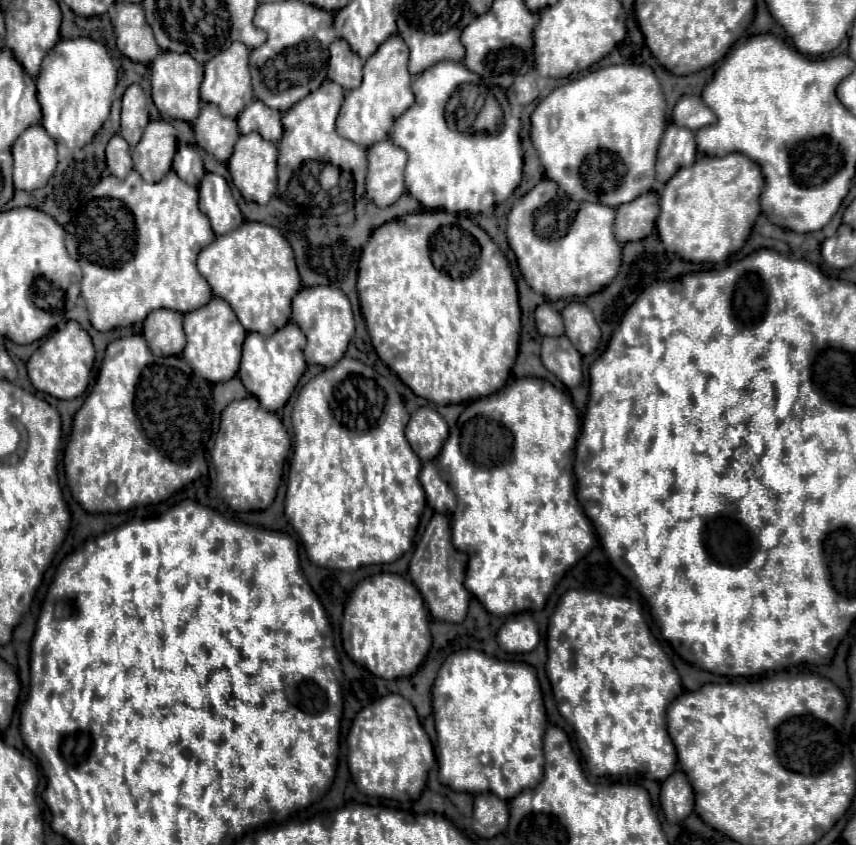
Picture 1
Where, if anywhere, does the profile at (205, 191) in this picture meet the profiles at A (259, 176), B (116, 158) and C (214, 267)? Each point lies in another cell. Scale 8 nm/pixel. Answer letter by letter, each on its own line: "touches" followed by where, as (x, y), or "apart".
A: touches (230, 183)
B: apart
C: touches (231, 231)

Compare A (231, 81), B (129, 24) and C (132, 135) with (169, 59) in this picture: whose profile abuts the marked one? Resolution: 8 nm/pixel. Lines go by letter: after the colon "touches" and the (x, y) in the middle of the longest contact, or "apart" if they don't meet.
A: touches (201, 83)
B: touches (155, 59)
C: touches (146, 106)

